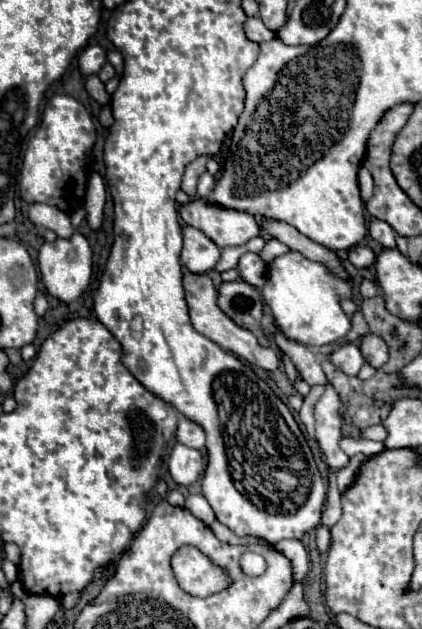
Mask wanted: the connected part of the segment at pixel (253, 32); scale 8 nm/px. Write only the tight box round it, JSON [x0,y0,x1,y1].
[244,18,276,44]

